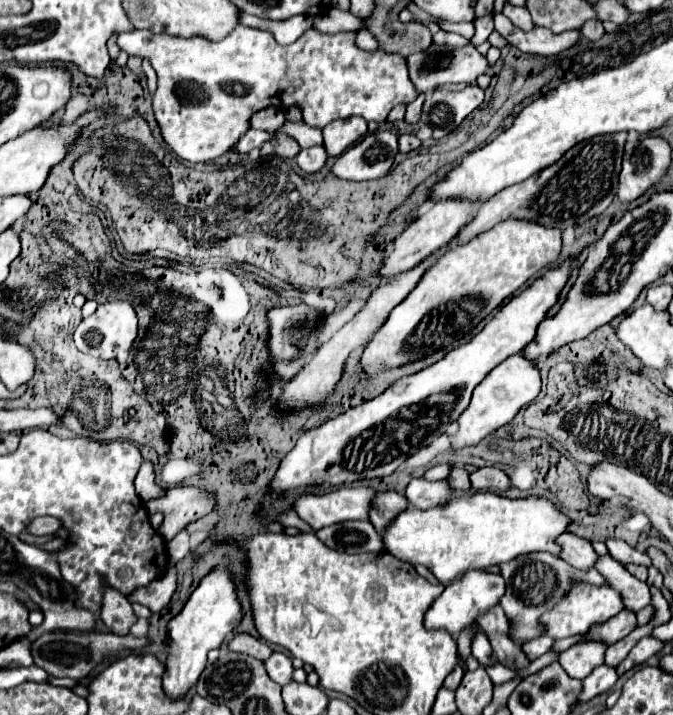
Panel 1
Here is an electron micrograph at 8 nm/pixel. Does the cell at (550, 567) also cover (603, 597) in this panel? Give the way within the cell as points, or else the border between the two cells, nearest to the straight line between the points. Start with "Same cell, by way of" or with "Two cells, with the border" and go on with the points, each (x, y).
Two cells, with the border (547, 611), (563, 599), (565, 593), (572, 586), (575, 586), (575, 583), (590, 583), (597, 587), (604, 587), (607, 583)

